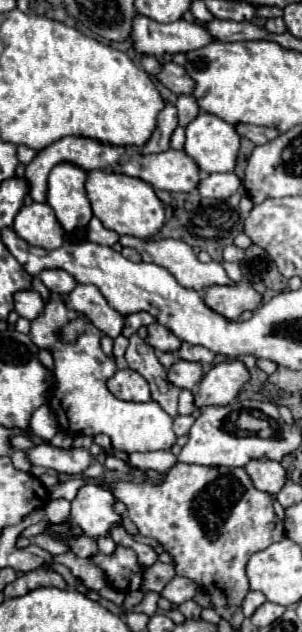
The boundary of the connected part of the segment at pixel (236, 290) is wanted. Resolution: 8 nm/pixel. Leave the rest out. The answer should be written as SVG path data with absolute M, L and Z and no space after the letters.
M237 281L233 285L213 285L205 291L205 303L229 319L239 319L243 311L255 311L261 305L261 293L251 283Z

